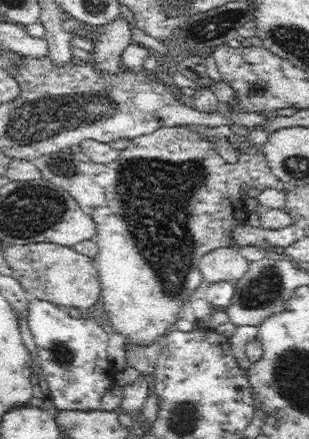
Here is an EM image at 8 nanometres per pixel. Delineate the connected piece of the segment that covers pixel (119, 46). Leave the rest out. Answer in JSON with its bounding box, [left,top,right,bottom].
[90,17,132,75]

